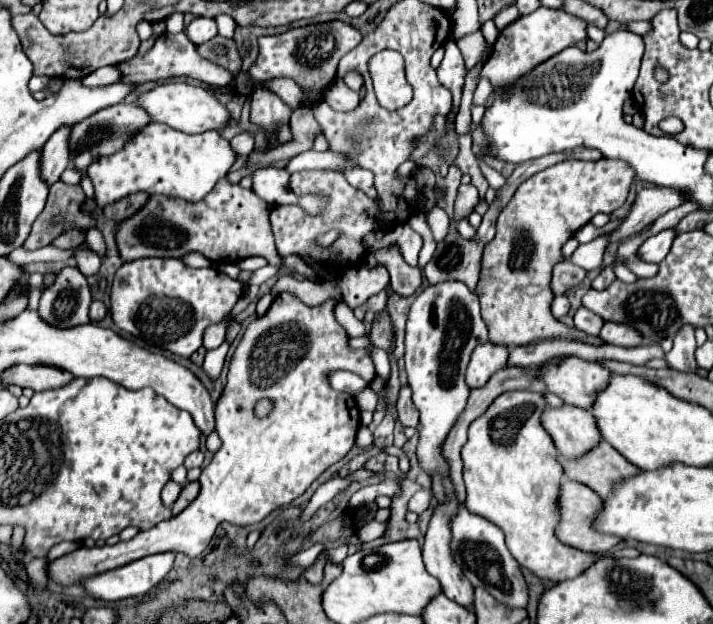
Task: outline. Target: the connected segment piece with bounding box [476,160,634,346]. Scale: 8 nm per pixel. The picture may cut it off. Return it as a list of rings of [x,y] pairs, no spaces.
[[[566,160],[524,180],[498,216],[498,232],[484,248],[478,296],[492,344],[524,346],[542,338],[570,338],[602,346],[600,336],[566,326],[550,314],[552,268],[562,260],[562,244],[594,214],[612,214],[626,198],[634,172],[622,160]]]

